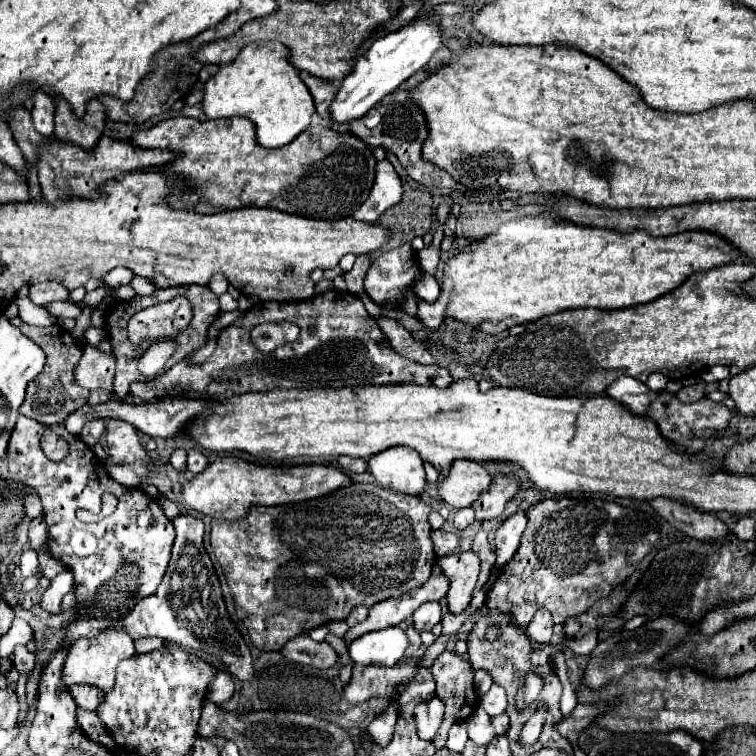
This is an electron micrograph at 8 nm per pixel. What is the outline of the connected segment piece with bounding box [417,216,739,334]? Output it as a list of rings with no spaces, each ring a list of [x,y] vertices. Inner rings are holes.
[[[523,216],[501,224],[497,232],[475,240],[459,254],[449,258],[445,262],[439,298],[435,302],[425,302],[419,298],[417,318],[425,322],[429,330],[437,330],[447,318],[453,318],[485,334],[501,334],[511,326],[527,324],[531,320],[539,320],[563,310],[615,310],[645,304],[663,296],[663,292],[671,292],[693,272],[731,264],[737,258],[739,252],[727,240],[711,232],[681,232],[655,238],[645,230],[621,234],[617,230],[577,226],[551,216]]]

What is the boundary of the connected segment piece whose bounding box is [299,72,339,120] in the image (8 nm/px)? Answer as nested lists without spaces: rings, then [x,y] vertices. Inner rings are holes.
[[[299,72],[301,80],[305,82],[305,86],[309,88],[313,102],[315,102],[315,110],[323,120],[331,120],[329,118],[329,104],[335,98],[339,86],[329,82],[329,80],[319,80],[317,76],[309,76],[309,72]]]

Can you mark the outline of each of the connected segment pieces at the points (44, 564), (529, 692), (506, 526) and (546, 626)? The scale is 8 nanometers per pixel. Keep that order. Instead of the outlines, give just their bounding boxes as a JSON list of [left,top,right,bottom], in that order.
[[39,548,65,580],[523,672,545,706],[495,512,527,568],[527,608,553,644]]

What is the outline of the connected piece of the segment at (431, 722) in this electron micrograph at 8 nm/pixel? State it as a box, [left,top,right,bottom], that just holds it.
[415,696,445,740]

